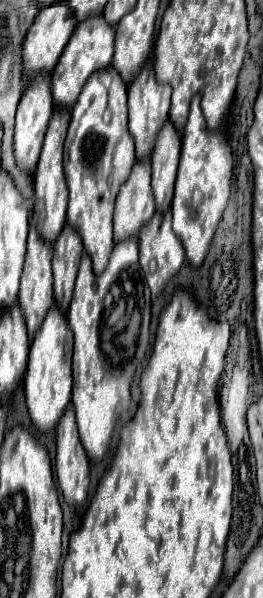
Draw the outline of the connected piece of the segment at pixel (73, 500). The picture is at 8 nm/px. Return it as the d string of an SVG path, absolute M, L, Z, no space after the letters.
M68 406L56 428L56 478L68 506L82 506L86 502L90 464L78 438L72 406Z

